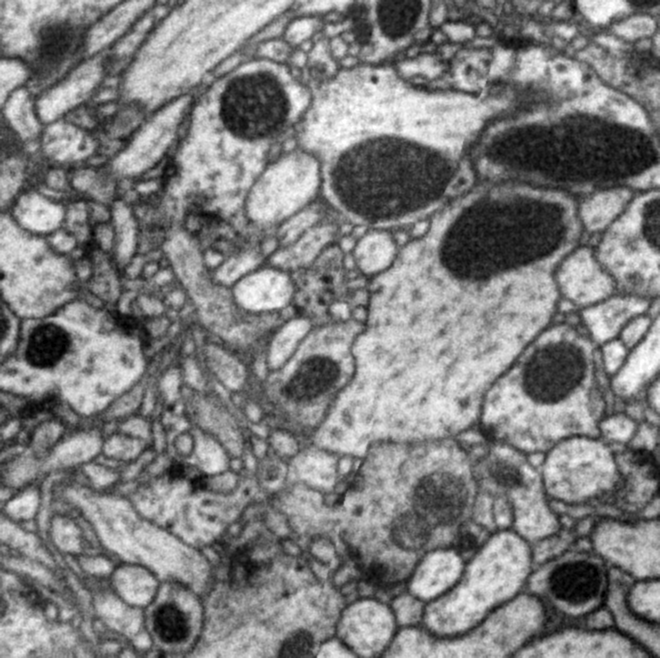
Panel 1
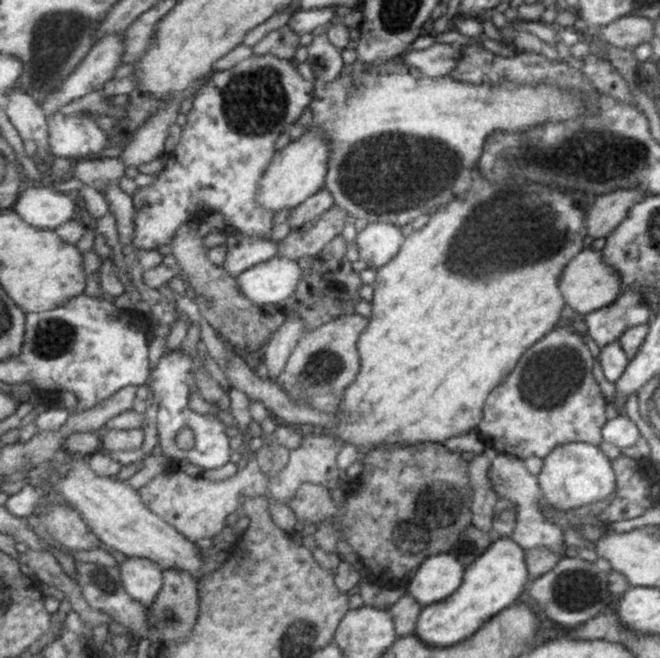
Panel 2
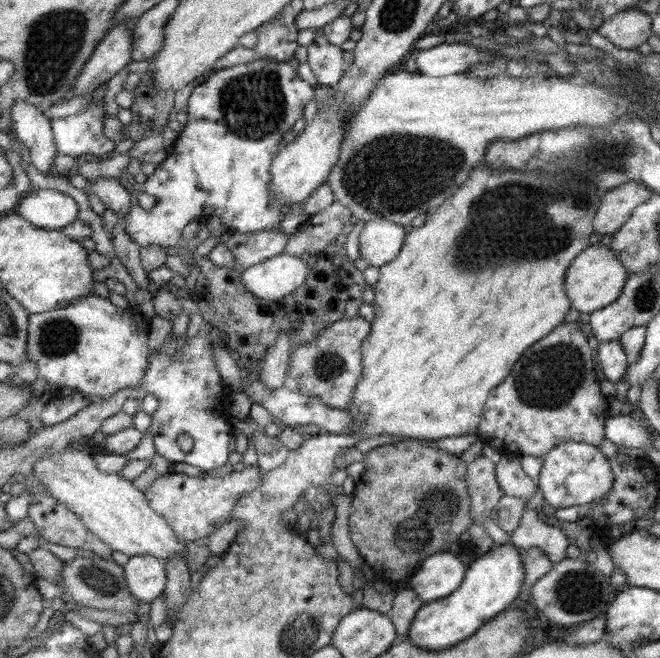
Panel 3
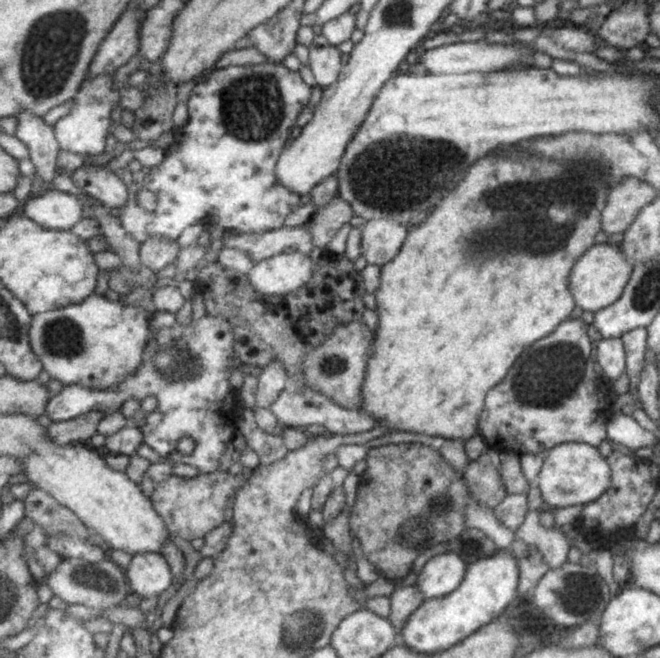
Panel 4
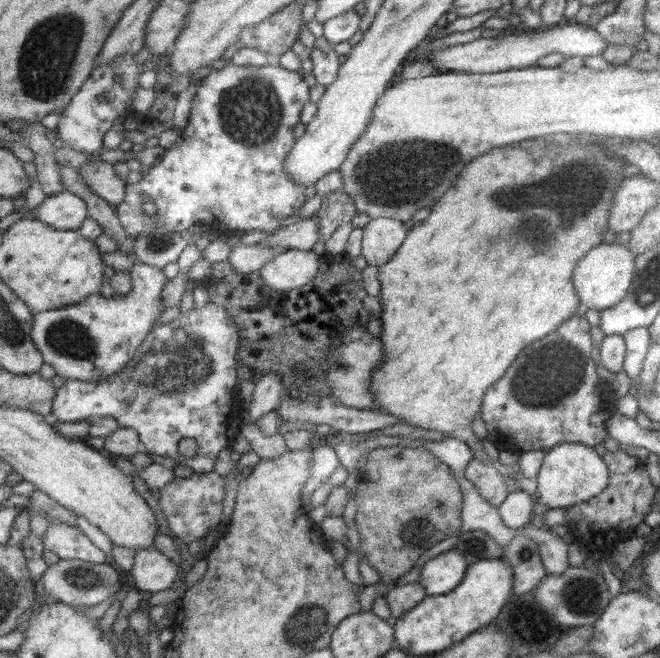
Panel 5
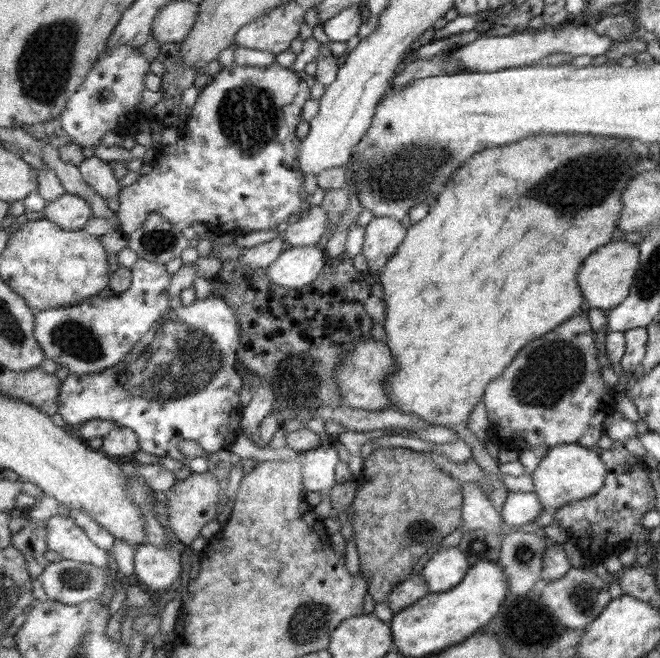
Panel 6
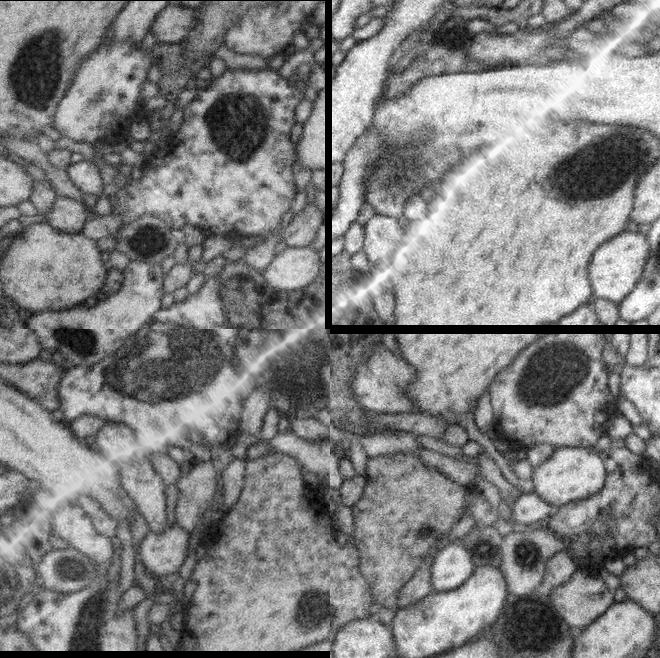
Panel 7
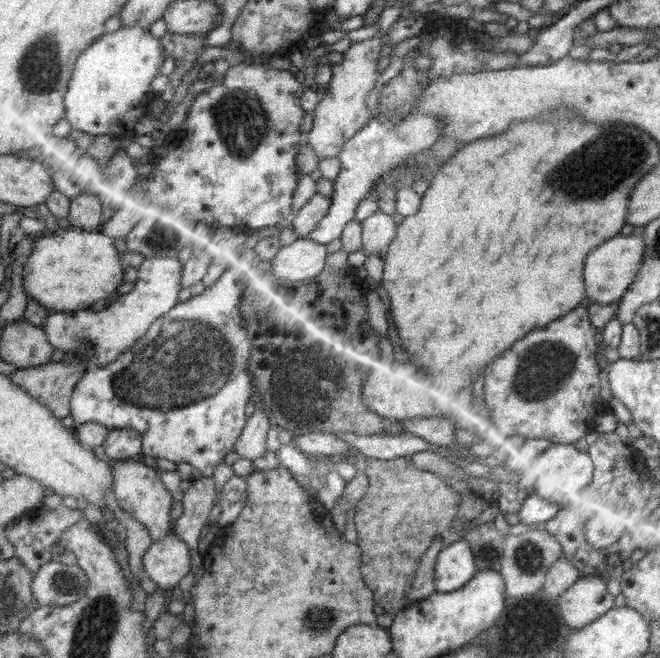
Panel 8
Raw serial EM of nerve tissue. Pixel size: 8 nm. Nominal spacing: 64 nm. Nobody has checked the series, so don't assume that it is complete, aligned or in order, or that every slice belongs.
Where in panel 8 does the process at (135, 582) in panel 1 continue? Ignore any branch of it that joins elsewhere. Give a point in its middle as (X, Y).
(167, 562)

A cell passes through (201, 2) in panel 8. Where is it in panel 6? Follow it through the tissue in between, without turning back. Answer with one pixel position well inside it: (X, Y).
(172, 24)

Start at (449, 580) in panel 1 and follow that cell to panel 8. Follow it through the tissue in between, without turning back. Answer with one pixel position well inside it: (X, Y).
(455, 567)

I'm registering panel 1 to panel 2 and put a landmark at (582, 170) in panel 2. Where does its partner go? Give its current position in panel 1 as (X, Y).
(584, 163)

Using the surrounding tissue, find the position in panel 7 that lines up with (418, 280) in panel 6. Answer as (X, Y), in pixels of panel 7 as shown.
(423, 272)

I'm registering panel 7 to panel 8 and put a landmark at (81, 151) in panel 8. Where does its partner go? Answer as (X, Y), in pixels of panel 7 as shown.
(78, 157)

